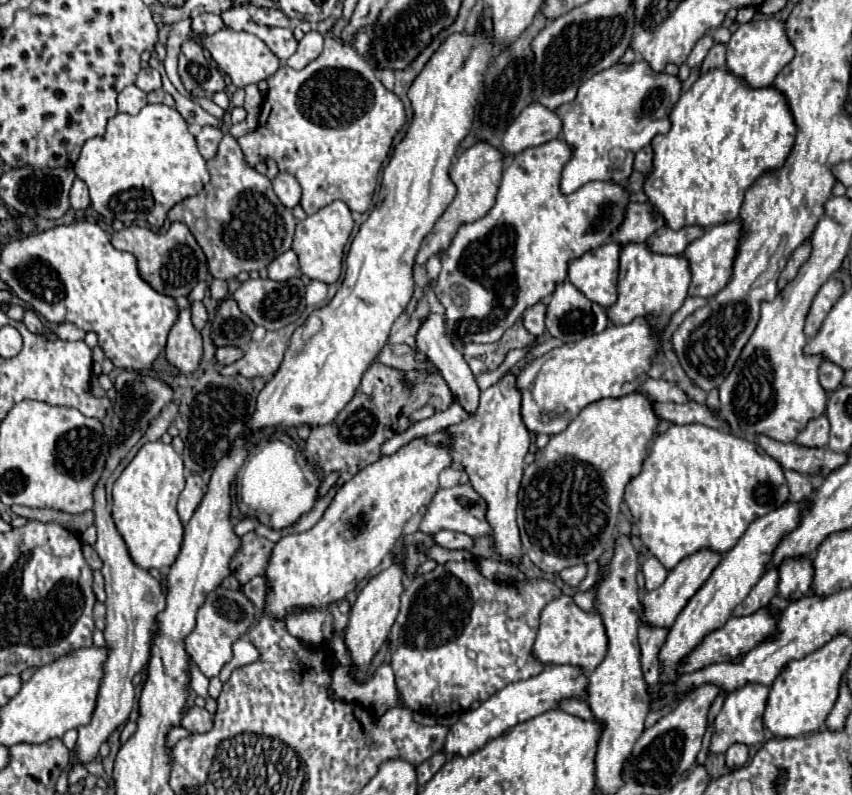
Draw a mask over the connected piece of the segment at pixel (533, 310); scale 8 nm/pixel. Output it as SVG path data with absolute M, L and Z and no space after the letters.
M536 303L530 309L526 309L524 313L524 327L532 333L532 335L540 335L544 333L544 315L546 315L546 305L544 303Z

